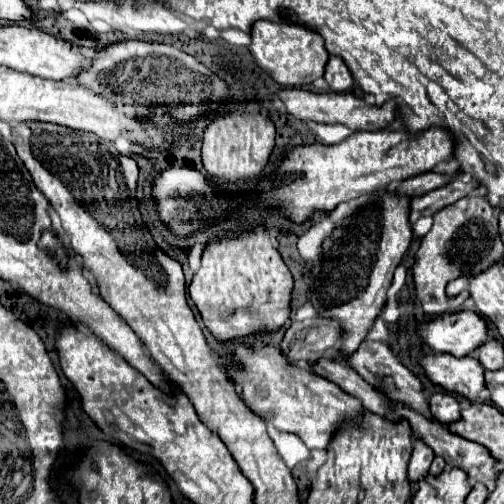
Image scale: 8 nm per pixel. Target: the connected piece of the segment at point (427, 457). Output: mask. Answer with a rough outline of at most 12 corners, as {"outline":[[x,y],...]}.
{"outline":[[420,438],[414,440],[408,478],[418,482],[426,476],[432,458],[432,448]]}

